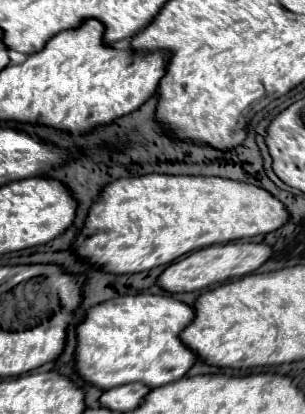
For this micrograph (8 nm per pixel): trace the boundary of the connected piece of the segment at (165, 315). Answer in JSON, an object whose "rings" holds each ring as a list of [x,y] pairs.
{"rings":[[[135,294],[97,304],[77,326],[75,370],[85,382],[91,382],[101,390],[127,382],[143,382],[149,388],[175,382],[197,362],[195,354],[179,340],[179,332],[191,320],[193,308],[171,296]]]}

